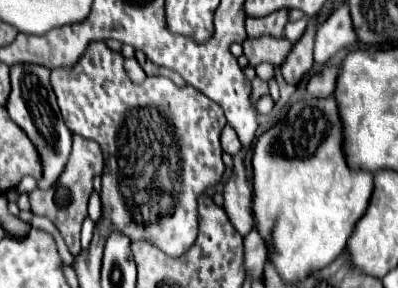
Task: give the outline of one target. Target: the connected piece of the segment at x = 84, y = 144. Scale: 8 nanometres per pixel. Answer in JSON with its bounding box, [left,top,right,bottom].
[31,134,103,256]

